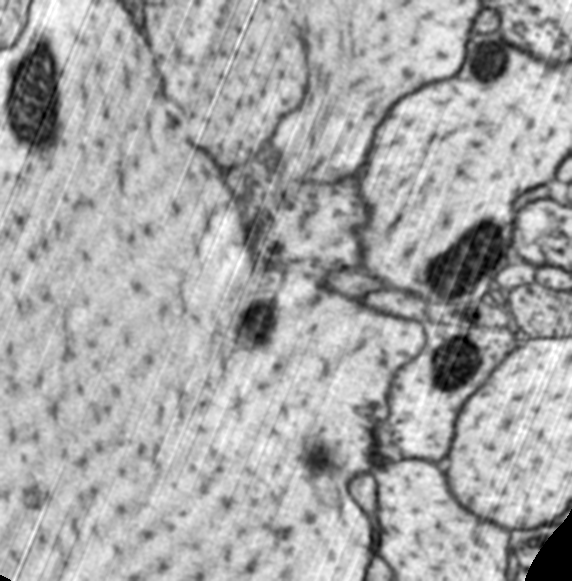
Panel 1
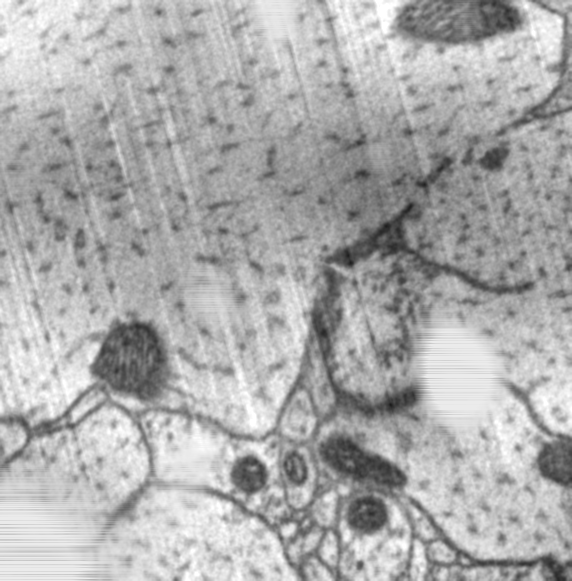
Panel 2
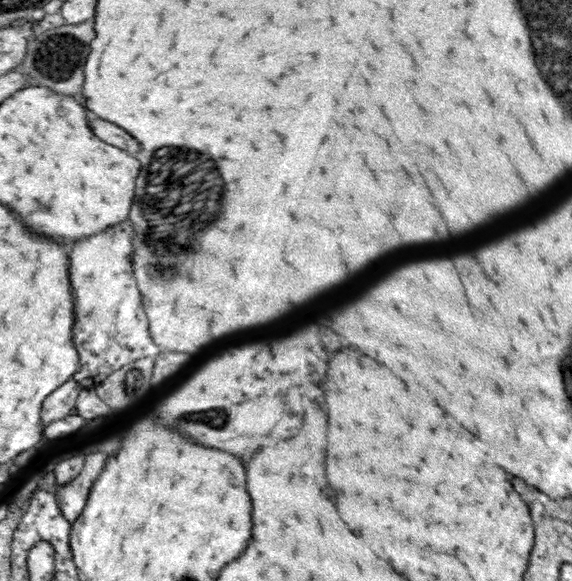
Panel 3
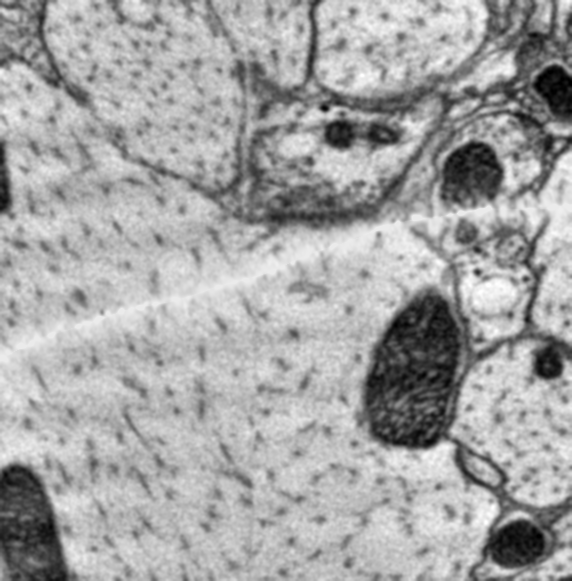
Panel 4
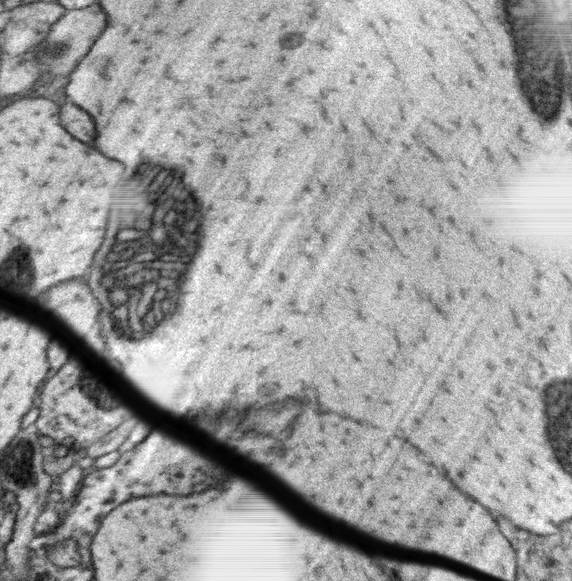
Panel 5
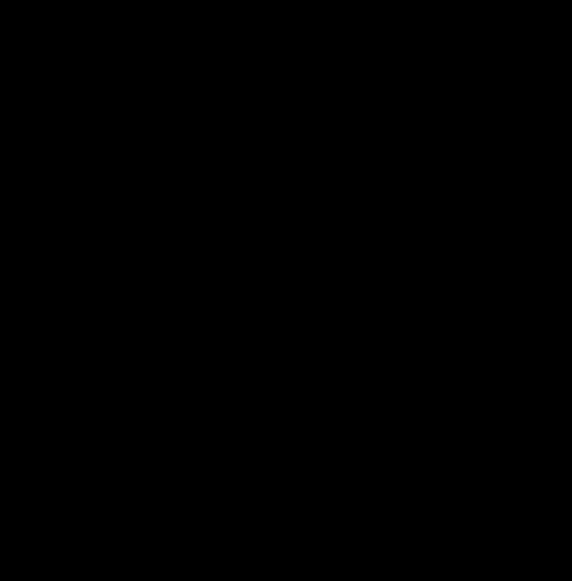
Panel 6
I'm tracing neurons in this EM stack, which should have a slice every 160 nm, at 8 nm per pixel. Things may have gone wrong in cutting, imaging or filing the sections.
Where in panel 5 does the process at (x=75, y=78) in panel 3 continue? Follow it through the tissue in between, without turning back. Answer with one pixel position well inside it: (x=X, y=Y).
(x=69, y=38)

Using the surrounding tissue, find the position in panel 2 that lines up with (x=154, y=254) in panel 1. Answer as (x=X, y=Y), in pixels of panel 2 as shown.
(x=302, y=154)

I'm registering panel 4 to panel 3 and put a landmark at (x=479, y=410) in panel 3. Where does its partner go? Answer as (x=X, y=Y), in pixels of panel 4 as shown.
(x=83, y=159)

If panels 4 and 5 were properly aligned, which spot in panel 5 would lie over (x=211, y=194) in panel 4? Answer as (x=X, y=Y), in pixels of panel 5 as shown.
(x=345, y=406)

